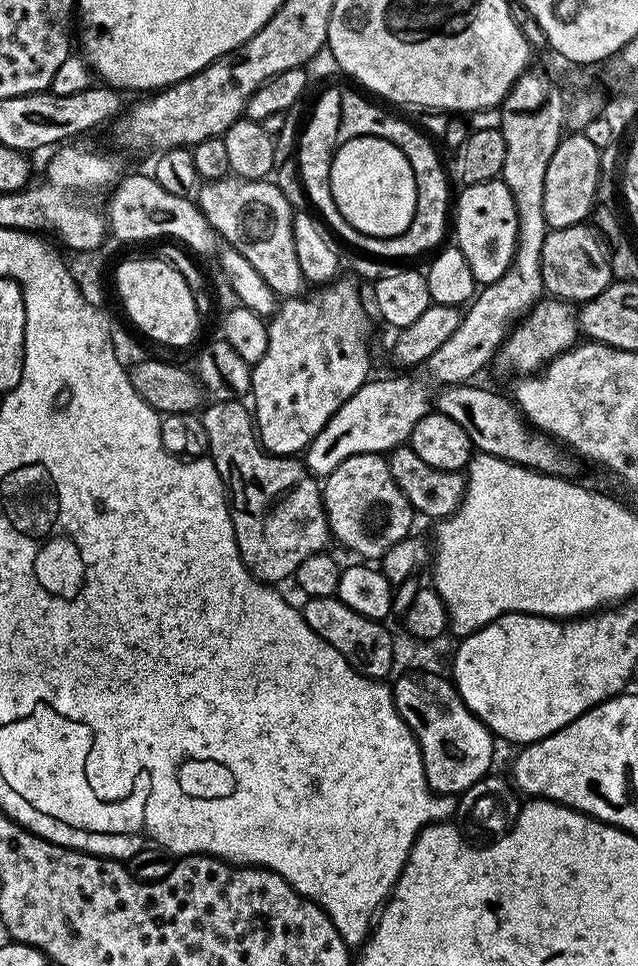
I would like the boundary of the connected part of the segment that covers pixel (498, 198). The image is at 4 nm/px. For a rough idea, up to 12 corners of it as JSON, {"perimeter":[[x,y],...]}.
{"perimeter":[[500,178],[461,187],[455,247],[477,285],[514,258],[514,198]]}

